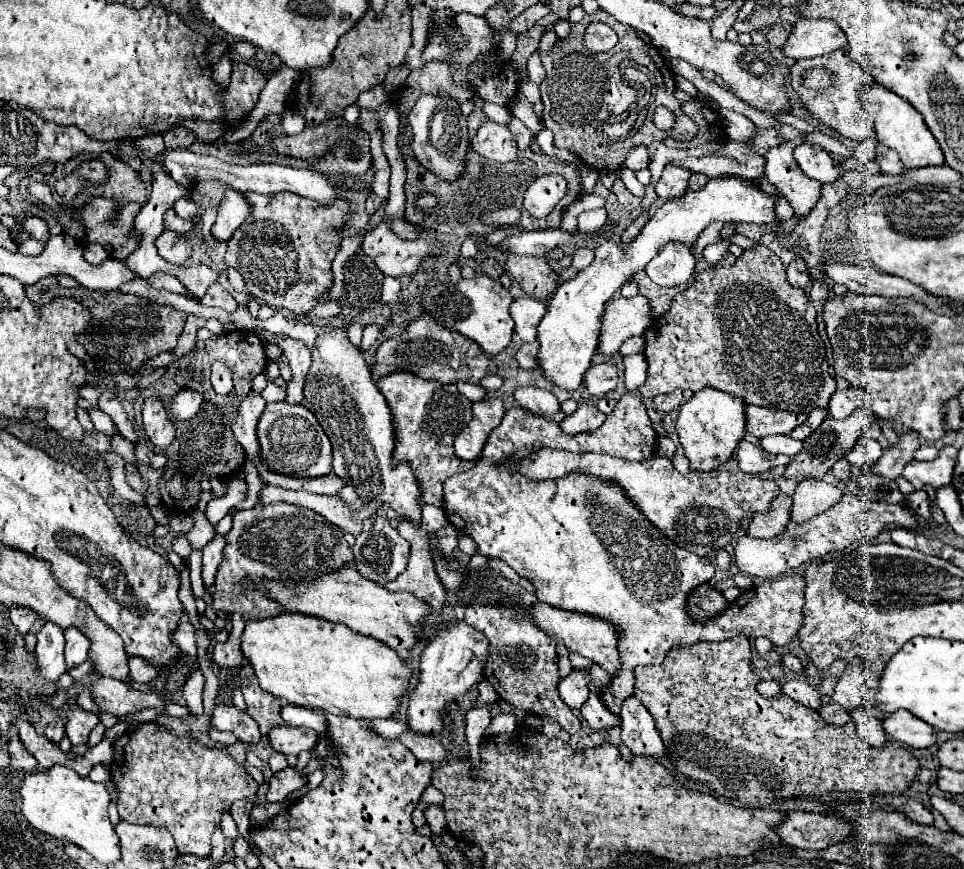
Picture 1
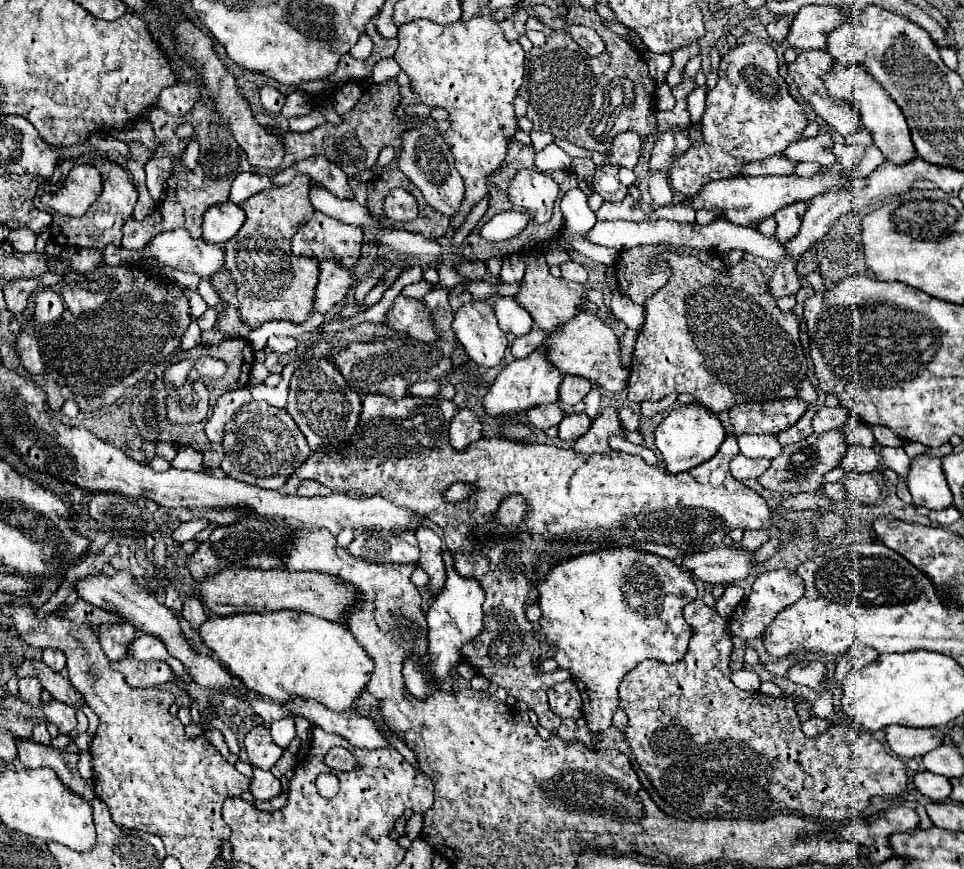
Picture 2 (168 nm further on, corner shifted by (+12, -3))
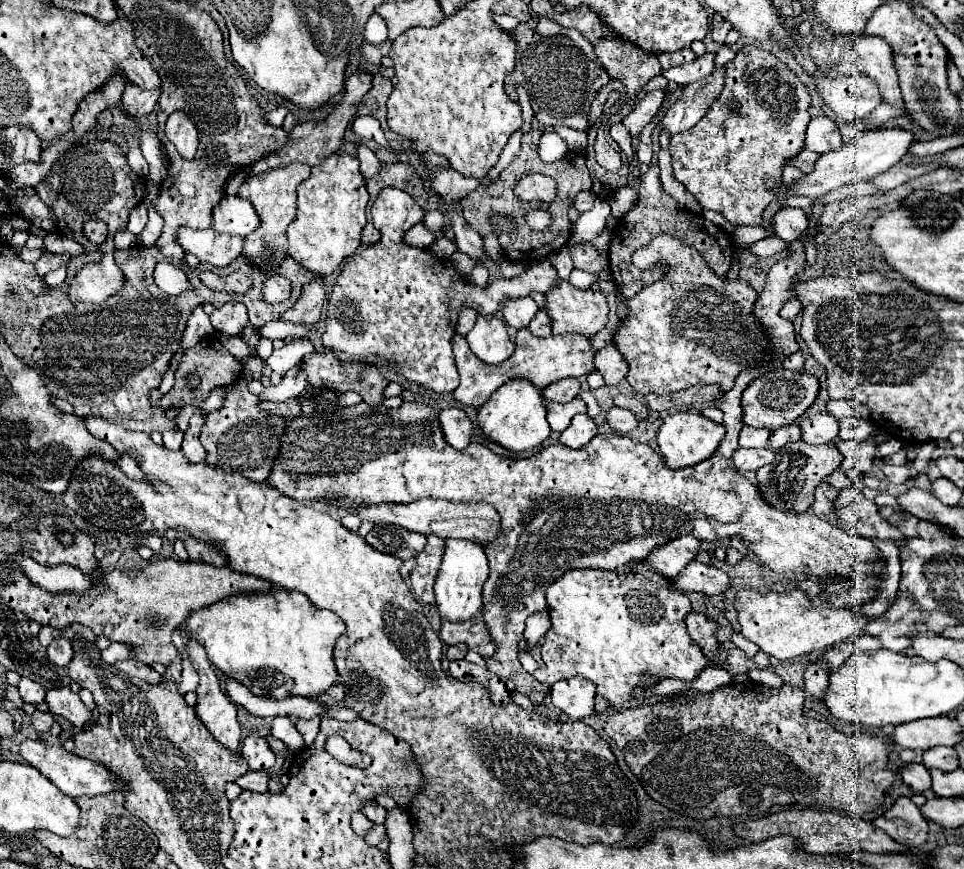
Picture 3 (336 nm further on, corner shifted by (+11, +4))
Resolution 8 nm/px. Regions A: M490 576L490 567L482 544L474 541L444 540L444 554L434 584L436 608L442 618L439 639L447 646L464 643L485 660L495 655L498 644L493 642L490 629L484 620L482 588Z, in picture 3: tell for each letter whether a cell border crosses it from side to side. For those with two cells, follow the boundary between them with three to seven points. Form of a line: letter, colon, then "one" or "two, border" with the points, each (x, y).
A: two, border (481, 610), (466, 620), (442, 620)

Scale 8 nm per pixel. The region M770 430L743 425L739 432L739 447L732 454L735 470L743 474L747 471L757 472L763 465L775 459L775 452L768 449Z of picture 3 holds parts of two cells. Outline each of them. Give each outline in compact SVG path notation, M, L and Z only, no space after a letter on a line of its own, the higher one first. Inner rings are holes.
M743 425L739 432L739 446L744 448L768 448L770 430Z
M739 446L732 454L735 470L743 474L747 471L757 472L763 465L775 459L775 452L768 448L744 448Z

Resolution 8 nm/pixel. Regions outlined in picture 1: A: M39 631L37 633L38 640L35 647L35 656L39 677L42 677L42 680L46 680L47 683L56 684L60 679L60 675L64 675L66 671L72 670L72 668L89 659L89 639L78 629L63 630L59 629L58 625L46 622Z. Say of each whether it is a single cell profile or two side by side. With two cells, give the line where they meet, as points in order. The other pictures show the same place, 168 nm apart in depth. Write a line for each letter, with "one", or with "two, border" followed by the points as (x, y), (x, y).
A: two, border (64, 630), (63, 658), (65, 666), (69, 669)

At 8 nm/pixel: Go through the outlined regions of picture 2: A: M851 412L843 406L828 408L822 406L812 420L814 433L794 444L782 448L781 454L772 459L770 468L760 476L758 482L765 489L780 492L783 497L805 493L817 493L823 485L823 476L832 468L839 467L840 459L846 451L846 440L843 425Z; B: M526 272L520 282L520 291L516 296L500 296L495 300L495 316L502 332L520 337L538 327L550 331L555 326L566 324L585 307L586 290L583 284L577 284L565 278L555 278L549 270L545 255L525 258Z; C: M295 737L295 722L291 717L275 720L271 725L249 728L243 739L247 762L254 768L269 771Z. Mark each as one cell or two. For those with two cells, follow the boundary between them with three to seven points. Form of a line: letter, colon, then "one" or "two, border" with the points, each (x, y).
A: two, border (842, 427), (828, 431), (814, 433)
B: two, border (513, 297), (529, 314), (534, 325)
C: two, border (269, 725), (271, 737), (284, 749)

